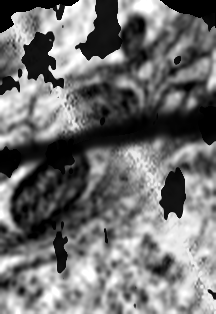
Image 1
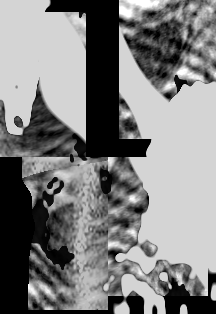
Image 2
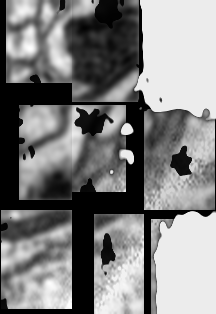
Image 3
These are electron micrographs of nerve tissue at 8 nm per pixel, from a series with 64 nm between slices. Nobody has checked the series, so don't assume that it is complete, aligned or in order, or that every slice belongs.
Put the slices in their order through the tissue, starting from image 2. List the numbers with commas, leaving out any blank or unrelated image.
2, 1, 3

